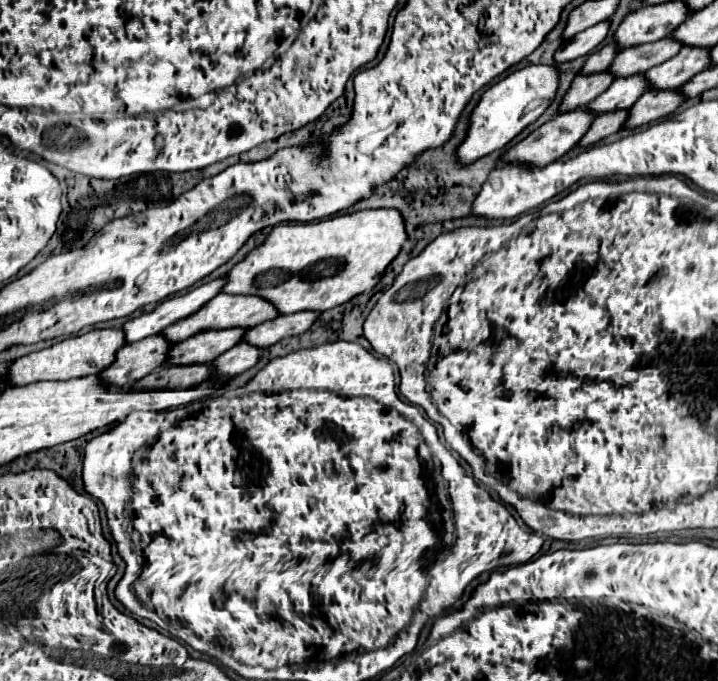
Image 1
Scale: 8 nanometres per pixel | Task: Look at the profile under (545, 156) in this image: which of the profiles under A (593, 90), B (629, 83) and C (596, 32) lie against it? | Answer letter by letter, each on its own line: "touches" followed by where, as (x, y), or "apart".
A: touches (572, 109)
B: touches (591, 110)
C: apart

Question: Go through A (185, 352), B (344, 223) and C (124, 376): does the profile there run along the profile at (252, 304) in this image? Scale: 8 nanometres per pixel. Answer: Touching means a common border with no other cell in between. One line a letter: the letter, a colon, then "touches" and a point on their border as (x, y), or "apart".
A: touches (211, 329)
B: touches (259, 297)
C: touches (167, 338)

